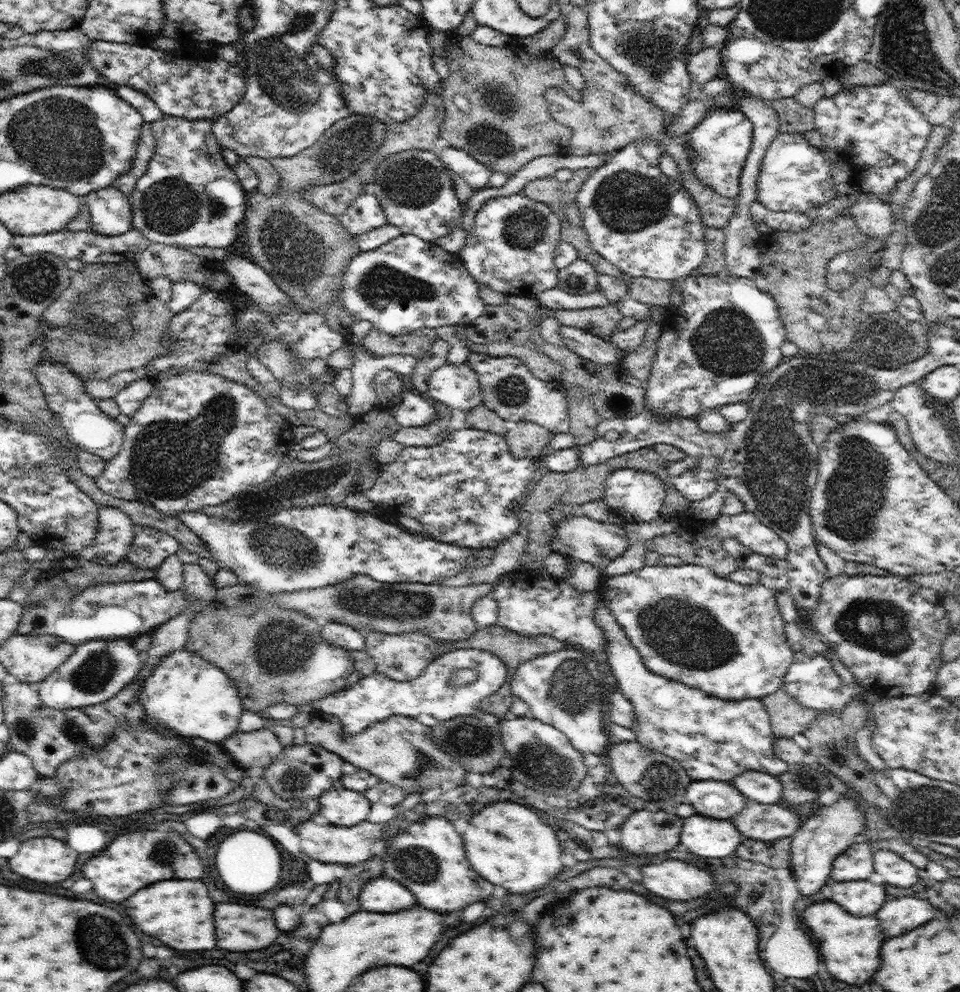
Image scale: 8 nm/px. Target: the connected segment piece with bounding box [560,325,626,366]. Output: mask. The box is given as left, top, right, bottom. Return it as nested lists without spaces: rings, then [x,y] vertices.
[[[575,326],[560,327],[560,332],[567,349],[591,360],[596,365],[622,365],[626,352],[610,339],[599,336]]]

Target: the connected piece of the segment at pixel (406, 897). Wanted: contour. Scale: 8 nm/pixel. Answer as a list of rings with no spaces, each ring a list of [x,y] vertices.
[[[376,878],[360,894],[360,904],[368,912],[398,912],[416,904],[410,890],[390,878]]]

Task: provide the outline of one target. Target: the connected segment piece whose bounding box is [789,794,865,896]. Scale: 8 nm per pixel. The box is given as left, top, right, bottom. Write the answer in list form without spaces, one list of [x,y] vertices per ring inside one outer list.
[[[841,794],[833,805],[830,807],[820,805],[818,813],[802,823],[796,836],[791,837],[789,864],[802,896],[816,894],[827,883],[831,876],[834,859],[846,850],[847,846],[859,839],[864,827],[865,815],[858,809],[858,801],[854,797],[845,798]]]

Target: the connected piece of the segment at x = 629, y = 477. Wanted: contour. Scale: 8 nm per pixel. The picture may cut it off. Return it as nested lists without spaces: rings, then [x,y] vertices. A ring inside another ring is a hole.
[[[621,468],[606,479],[602,500],[624,524],[652,522],[660,518],[666,491],[667,486],[663,478],[657,474],[635,468]]]

